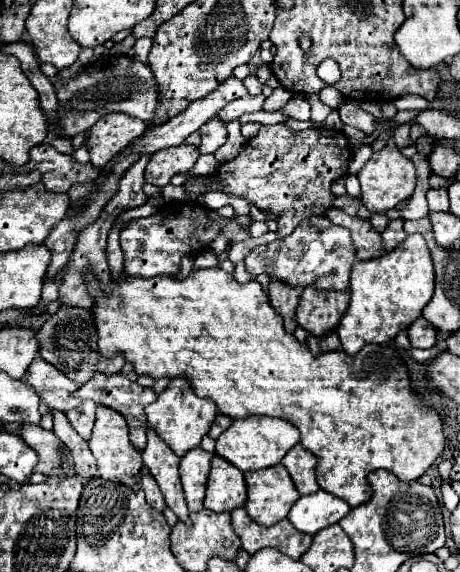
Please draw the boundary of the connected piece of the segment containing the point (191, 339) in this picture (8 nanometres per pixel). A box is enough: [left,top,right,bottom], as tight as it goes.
[82,268,444,508]

